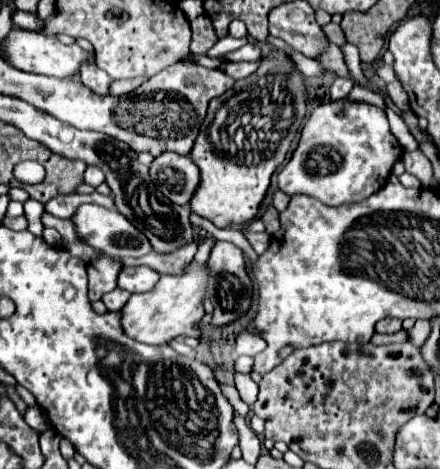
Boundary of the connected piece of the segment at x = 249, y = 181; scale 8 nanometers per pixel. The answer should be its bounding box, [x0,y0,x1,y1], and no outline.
[189,51,307,229]

